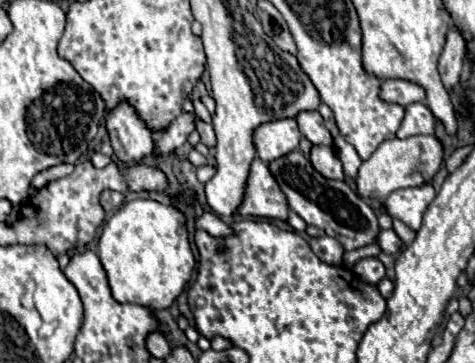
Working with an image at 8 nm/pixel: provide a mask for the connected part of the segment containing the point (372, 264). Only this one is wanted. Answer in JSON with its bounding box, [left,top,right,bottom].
[353,258,385,284]

